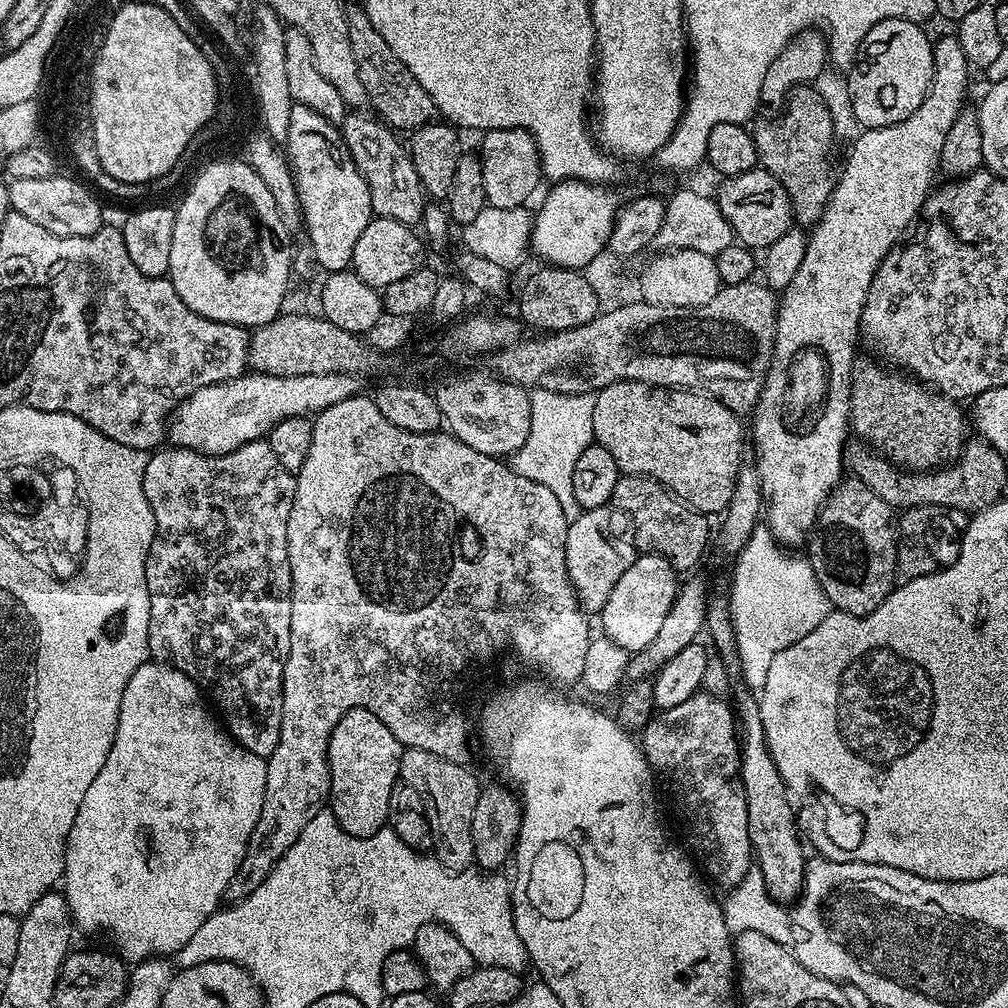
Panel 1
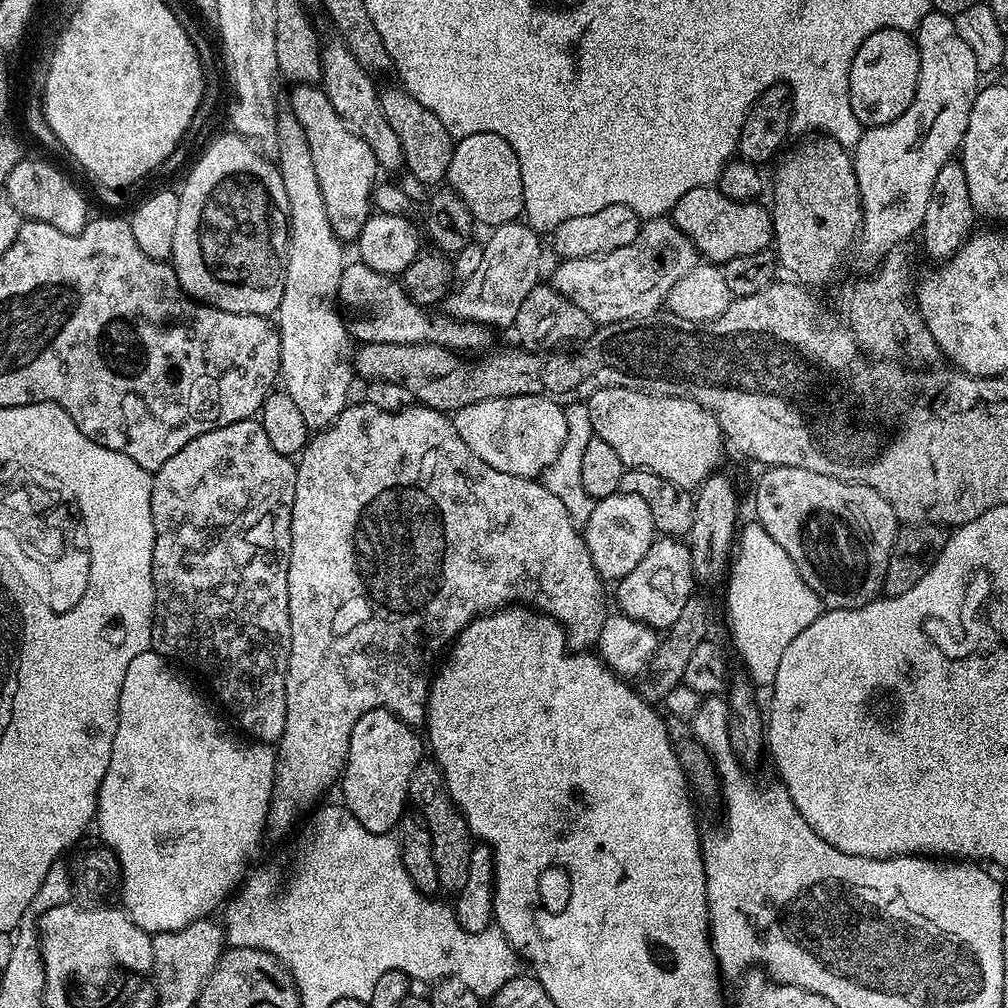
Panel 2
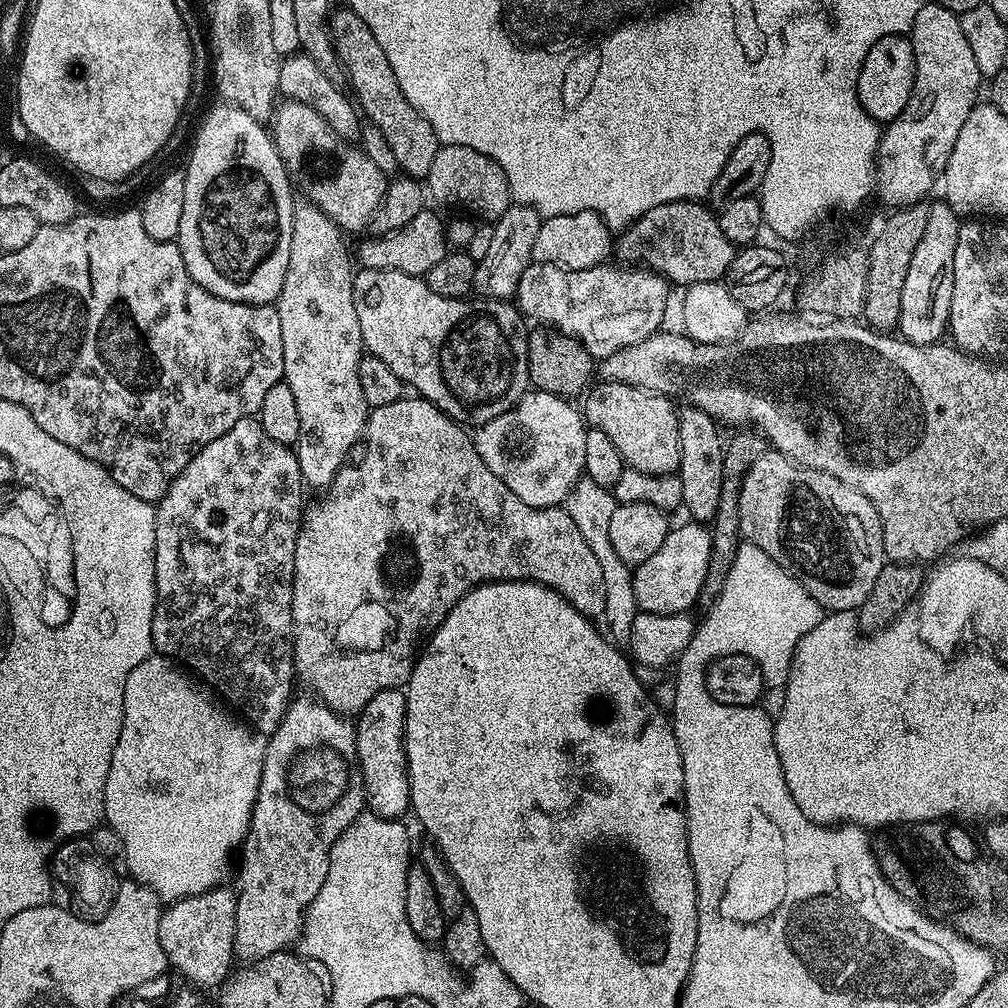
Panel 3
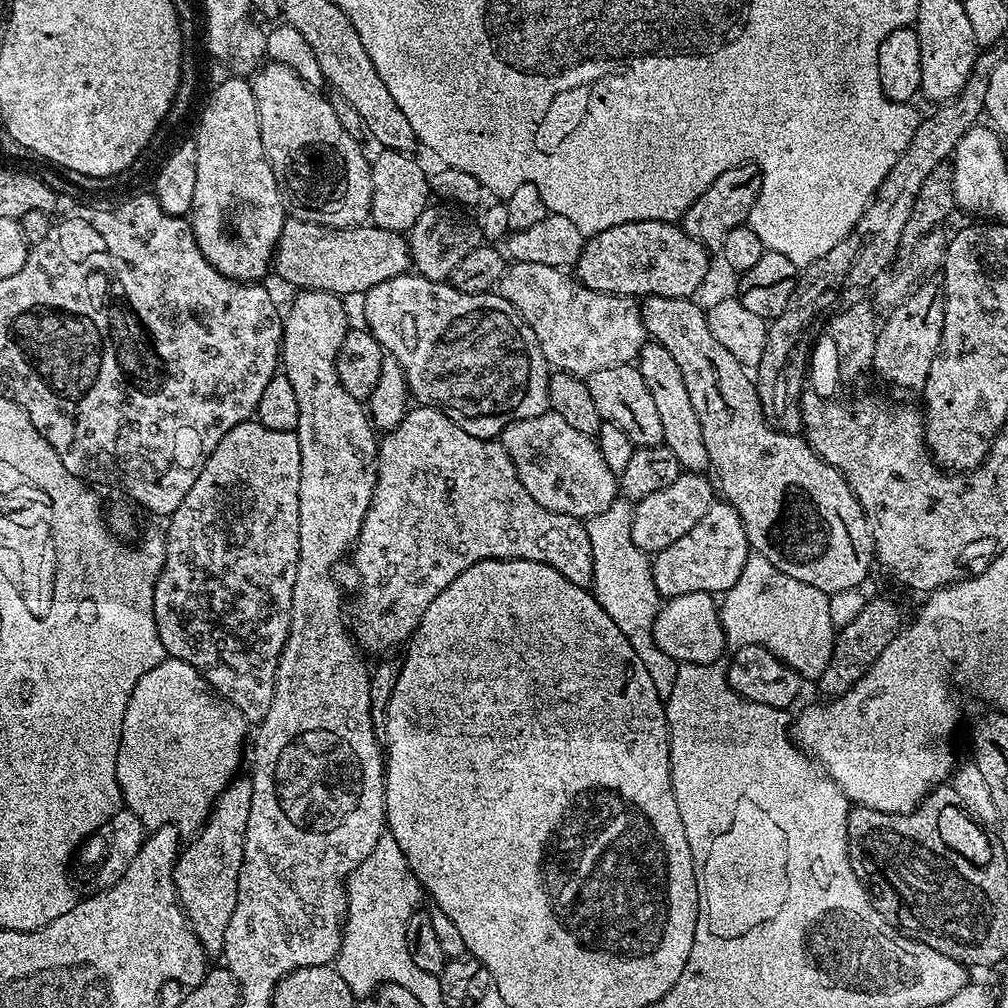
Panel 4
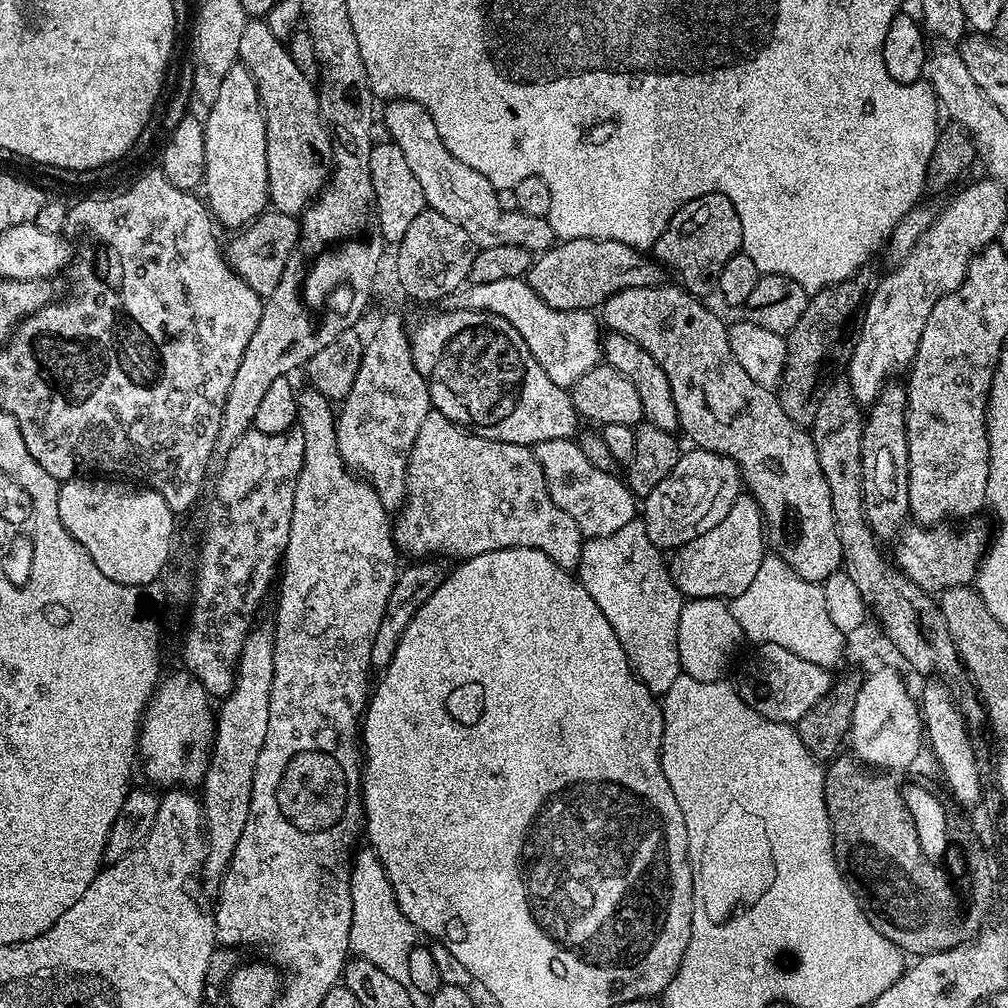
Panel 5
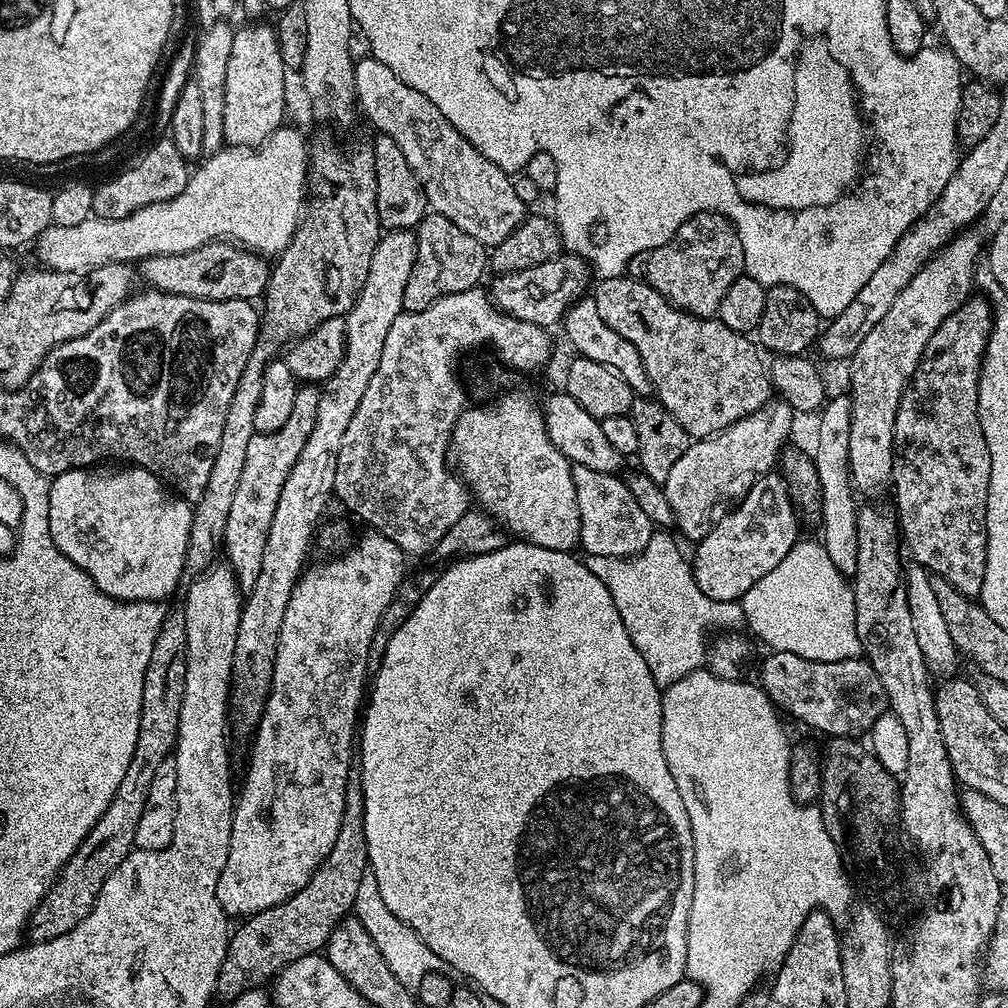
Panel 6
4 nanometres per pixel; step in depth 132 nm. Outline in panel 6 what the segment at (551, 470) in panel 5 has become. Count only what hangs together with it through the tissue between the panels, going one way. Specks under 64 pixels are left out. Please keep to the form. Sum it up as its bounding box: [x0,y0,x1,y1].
[572,464,654,556]

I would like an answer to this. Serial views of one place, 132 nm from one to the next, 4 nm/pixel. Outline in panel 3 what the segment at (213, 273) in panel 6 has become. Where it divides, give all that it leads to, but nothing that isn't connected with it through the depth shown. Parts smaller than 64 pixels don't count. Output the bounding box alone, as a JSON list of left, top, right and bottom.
[354,210,450,278]

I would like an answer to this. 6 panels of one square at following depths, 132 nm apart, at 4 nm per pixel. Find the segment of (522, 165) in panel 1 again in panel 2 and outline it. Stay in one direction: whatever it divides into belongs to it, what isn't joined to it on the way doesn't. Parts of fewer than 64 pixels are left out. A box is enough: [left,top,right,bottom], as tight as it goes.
[446,132,523,228]

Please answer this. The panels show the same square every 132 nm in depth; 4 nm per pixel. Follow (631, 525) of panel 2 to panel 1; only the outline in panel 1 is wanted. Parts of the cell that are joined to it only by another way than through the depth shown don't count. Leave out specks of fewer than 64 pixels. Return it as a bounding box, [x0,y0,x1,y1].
[566,506,638,614]

